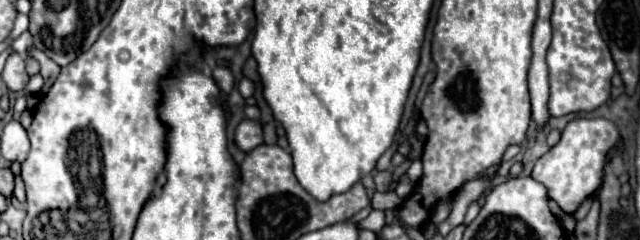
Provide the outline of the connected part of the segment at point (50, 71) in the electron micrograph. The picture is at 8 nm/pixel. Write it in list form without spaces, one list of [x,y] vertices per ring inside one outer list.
[[[32,49],[30,51],[30,55],[34,57],[34,59],[38,59],[38,63],[40,63],[40,75],[44,77],[44,87],[40,89],[40,95],[46,95],[46,91],[54,85],[54,79],[60,75],[60,67],[58,67],[58,63],[54,63],[48,55],[44,55],[42,51],[38,51],[38,49]]]

